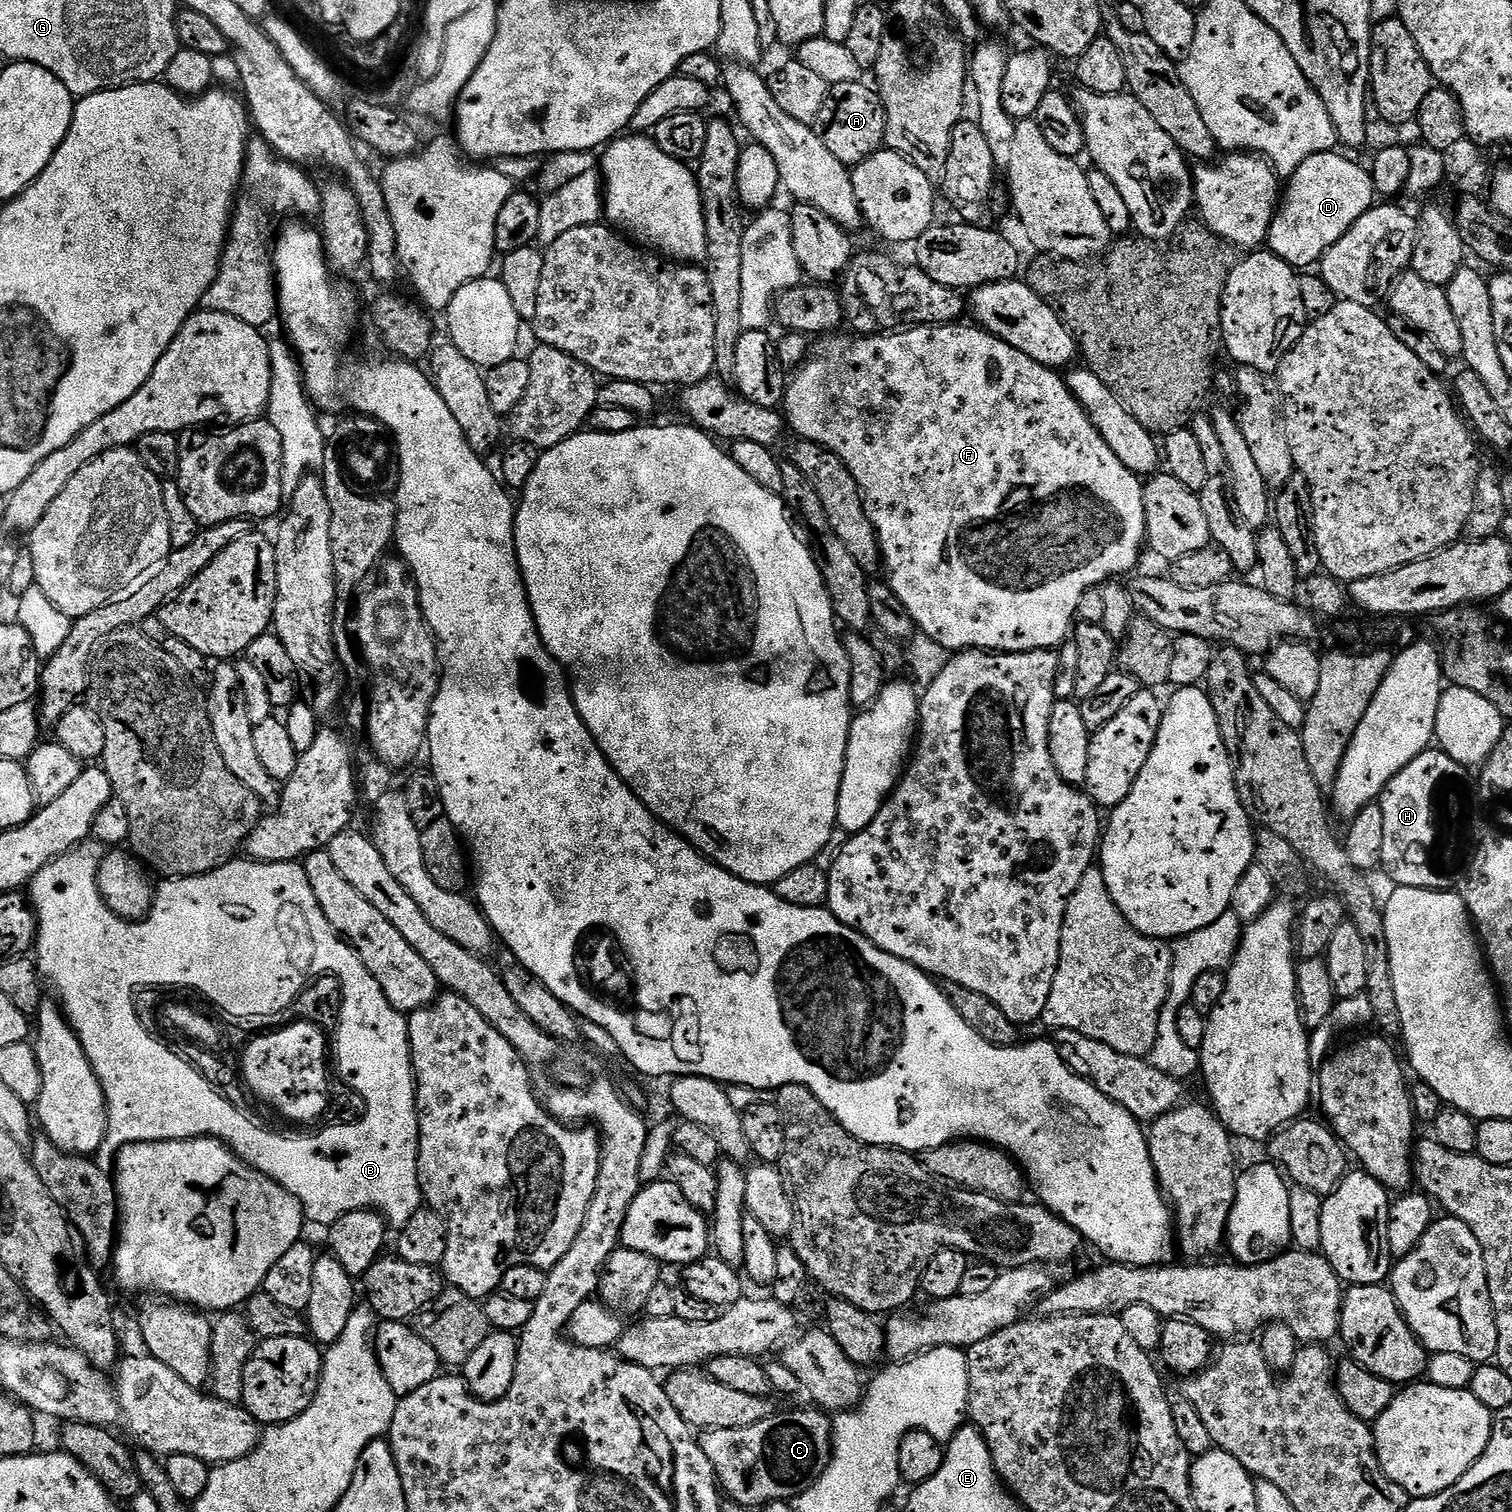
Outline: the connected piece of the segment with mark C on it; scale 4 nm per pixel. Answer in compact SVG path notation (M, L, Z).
M777 1411L770 1418L762 1418L762 1422L754 1422L754 1426L742 1426L738 1430L709 1428L699 1433L700 1449L706 1454L706 1458L710 1458L719 1487L731 1503L741 1504L746 1510L760 1510L765 1504L773 1504L779 1500L795 1501L797 1496L819 1484L834 1460L832 1424L823 1411L812 1411L816 1412Z

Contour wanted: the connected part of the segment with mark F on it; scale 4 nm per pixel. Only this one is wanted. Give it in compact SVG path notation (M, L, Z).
M964 323L934 324L926 328L906 328L887 334L847 334L848 336L825 334L819 337L811 345L806 359L795 369L795 372L797 371L796 376L794 372L794 375L789 379L788 389L784 391L782 415L787 427L791 431L793 428L799 439L809 440L815 444L821 444L823 448L829 448L838 458L842 458L842 462L850 470L850 474L854 474L854 478L860 487L860 493L864 496L864 502L868 506L872 525L876 527L876 533L880 535L882 568L883 571L888 571L886 583L892 587L894 594L898 594L898 598L902 598L906 610L910 610L910 618L914 618L917 629L923 635L929 636L931 640L938 642L945 650L951 650L953 653L965 650L983 650L997 654L1056 650L1069 639L1070 633L1073 631L1074 621L1077 619L1078 601L1081 600L1082 594L1086 594L1088 588L1103 585L1113 578L1123 577L1120 576L1123 572L1130 571L1139 562L1140 551L1145 551L1147 520L1146 506L1143 502L1144 484L1141 477L1136 476L1130 470L1126 470L1126 466L1122 466L1122 462L1118 462L1114 450L1110 450L1110 446L1106 446L1102 434L1098 434L1094 422L1090 422L1086 410L1082 410L1082 406L1076 401L1072 391L1068 389L1065 377L1057 369L1042 366L1038 362L1034 362L1034 358L1030 358L1030 354L1022 354L1022 350L1014 350L1014 346L1002 342L1002 338L985 332L979 326Z

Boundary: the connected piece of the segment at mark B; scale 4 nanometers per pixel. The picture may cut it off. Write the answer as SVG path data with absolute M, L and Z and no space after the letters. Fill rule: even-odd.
M77 846L71 852L64 852L57 860L50 861L33 878L30 891L30 903L36 913L36 942L34 959L40 975L45 981L52 983L57 992L58 1003L63 1009L65 1019L85 1050L86 1058L93 1067L94 1074L100 1080L105 1094L108 1111L108 1125L104 1140L94 1159L103 1172L111 1173L118 1153L128 1144L138 1142L162 1142L163 1140L193 1140L199 1136L213 1136L228 1145L238 1158L242 1158L254 1170L266 1174L274 1182L282 1185L304 1208L304 1215L316 1224L330 1226L338 1218L363 1208L375 1210L384 1217L393 1229L399 1230L414 1218L414 1214L422 1206L420 1183L418 1182L418 1146L420 1145L420 1127L416 1113L416 1074L412 1070L412 1047L408 1037L408 1016L400 1012L382 994L382 986L366 970L360 955L348 945L330 926L326 914L322 914L322 906L318 906L318 898L310 888L310 878L306 878L306 870L300 862L262 862L247 858L233 858L221 868L207 872L201 876L178 876L161 879L155 885L155 896L152 908L141 920L124 920L114 912L103 900L99 892L98 874L102 856L101 849L96 846ZM296 1026L348 1026L348 1054L342 1054L344 1074L348 1080L366 1094L370 1100L370 1112L362 1126L352 1126L344 1130L322 1132L314 1140L288 1142L276 1136L270 1136L262 1130L256 1130L248 1120L244 1120L236 1112L236 1056L248 1048L248 1044L264 1038L272 1038L288 1032Z

